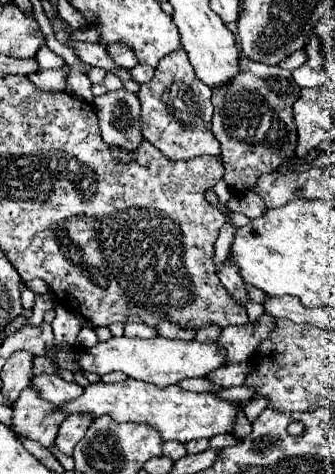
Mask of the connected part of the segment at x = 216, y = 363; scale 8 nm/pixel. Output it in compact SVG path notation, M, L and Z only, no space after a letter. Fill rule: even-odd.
M112 337L104 343L94 345L92 349L76 351L80 369L92 371L98 375L110 371L124 371L130 379L140 379L146 383L154 383L158 387L176 385L182 379L192 377L208 377L212 371L224 367L228 361L224 359L224 351L216 341L180 341L180 339L130 339L130 337Z

